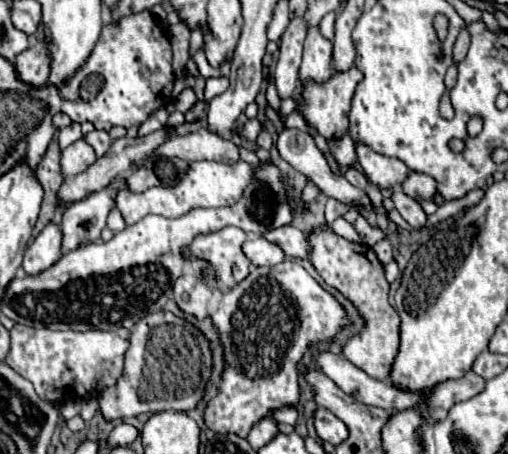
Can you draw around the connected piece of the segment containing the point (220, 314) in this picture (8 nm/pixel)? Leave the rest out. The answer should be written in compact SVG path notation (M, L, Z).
M283 260L277 266L253 268L243 282L239 282L233 290L221 296L219 306L211 318L221 334L227 368L223 372L221 392L209 402L205 410L205 424L213 432L219 434L233 432L241 438L247 438L253 424L257 424L269 412L299 402L297 364L301 356L305 354L309 344L333 340L341 326L349 322L341 304L329 292L325 292L295 260Z

